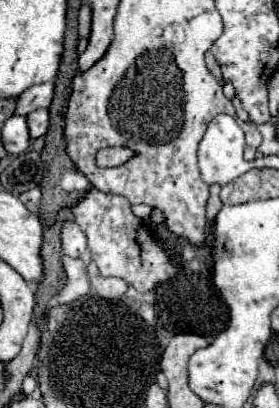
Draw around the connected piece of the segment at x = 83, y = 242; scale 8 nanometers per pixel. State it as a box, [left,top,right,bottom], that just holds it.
[61,221,87,257]

